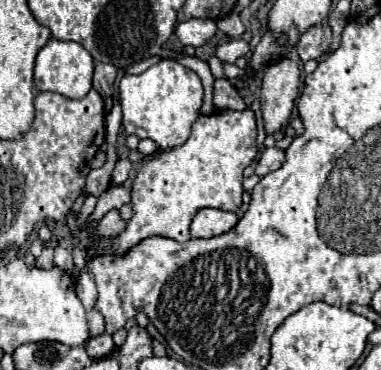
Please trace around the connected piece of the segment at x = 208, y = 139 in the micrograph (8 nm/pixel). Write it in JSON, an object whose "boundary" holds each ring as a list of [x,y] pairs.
{"boundary":[[[220,111],[212,115],[200,115],[192,127],[188,141],[180,147],[160,151],[148,159],[140,173],[136,175],[132,187],[132,209],[134,217],[128,221],[126,231],[114,241],[100,241],[98,251],[88,249],[88,255],[94,253],[126,253],[132,245],[140,243],[146,237],[162,235],[178,243],[188,241],[188,229],[196,213],[204,207],[214,207],[222,211],[238,211],[242,205],[242,171],[256,157],[256,121],[254,113]]]}

